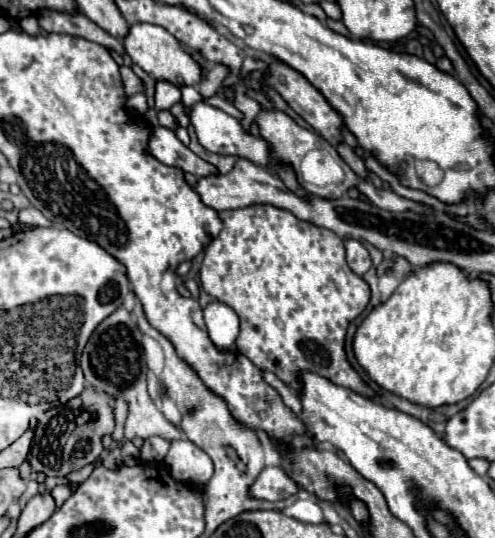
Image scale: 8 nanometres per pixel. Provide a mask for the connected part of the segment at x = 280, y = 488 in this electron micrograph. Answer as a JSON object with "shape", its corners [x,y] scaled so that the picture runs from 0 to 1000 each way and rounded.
{"shape":[[[535,868],[515,898],[503,905],[503,920],[515,928],[535,928],[535,931],[564,931],[580,928],[592,916],[600,916],[596,894],[576,883],[568,868]]]}

